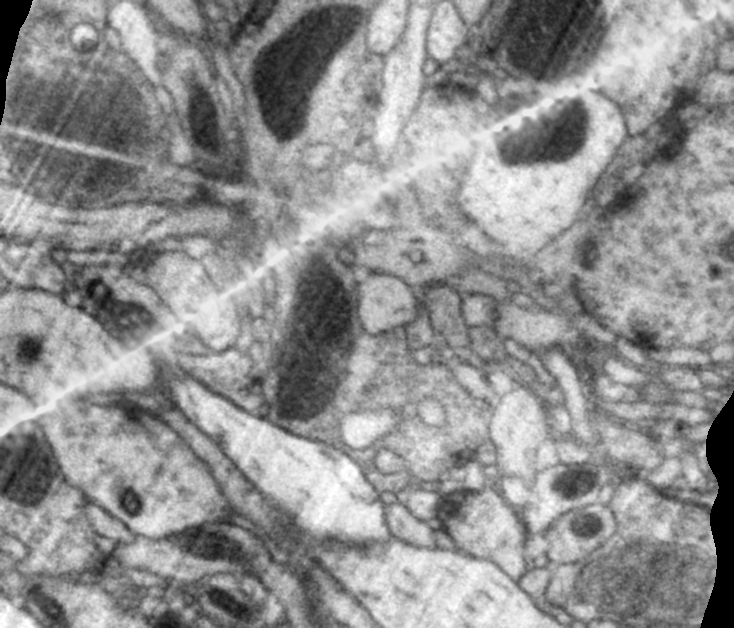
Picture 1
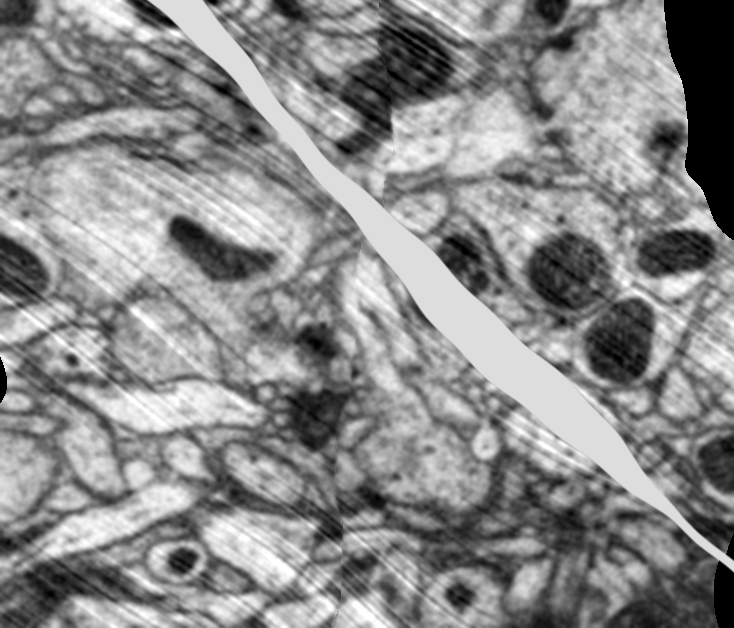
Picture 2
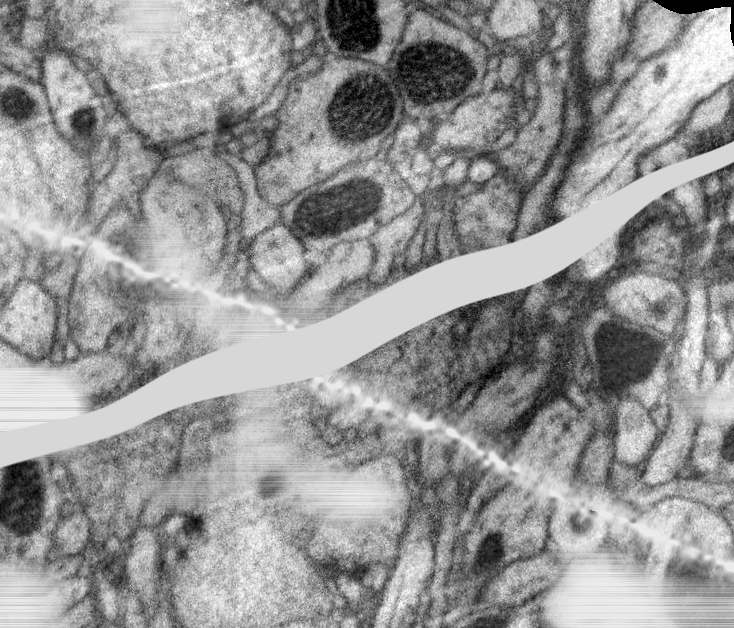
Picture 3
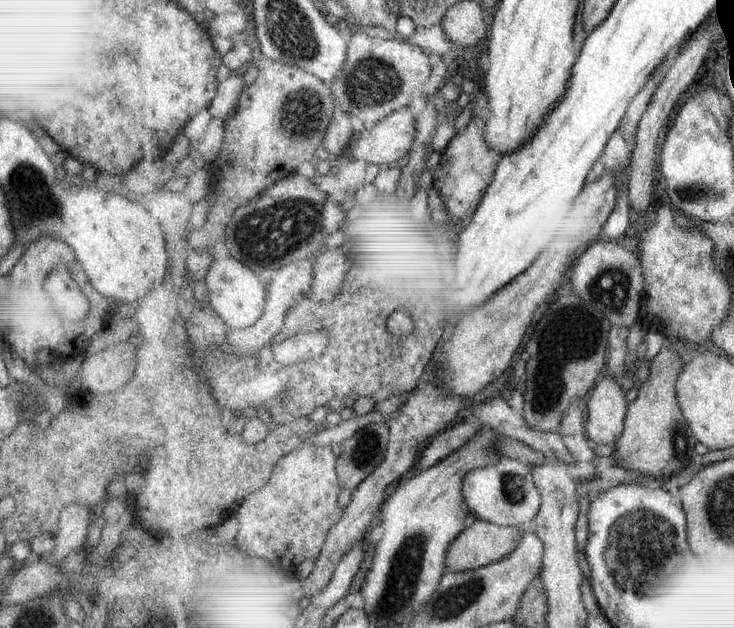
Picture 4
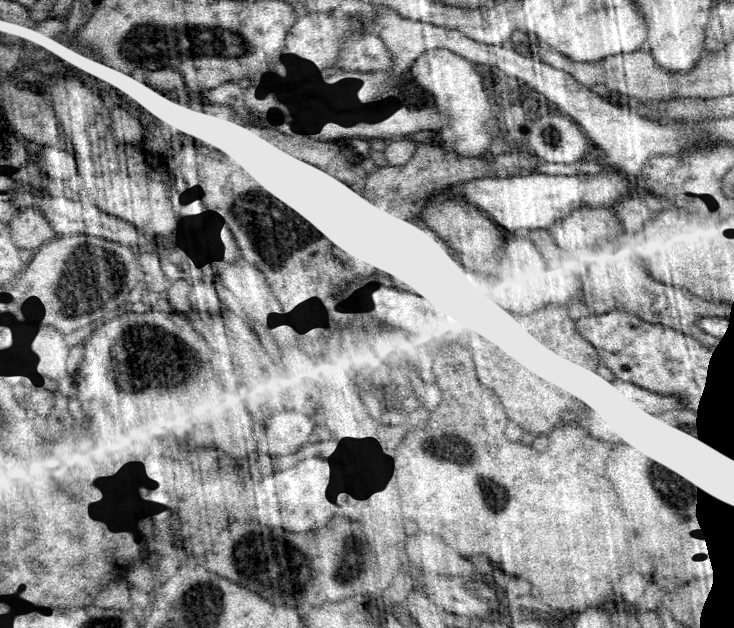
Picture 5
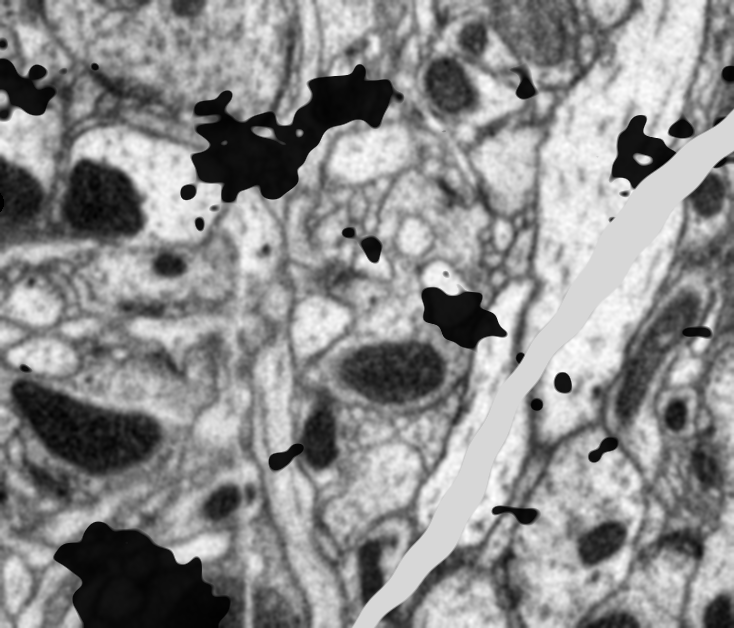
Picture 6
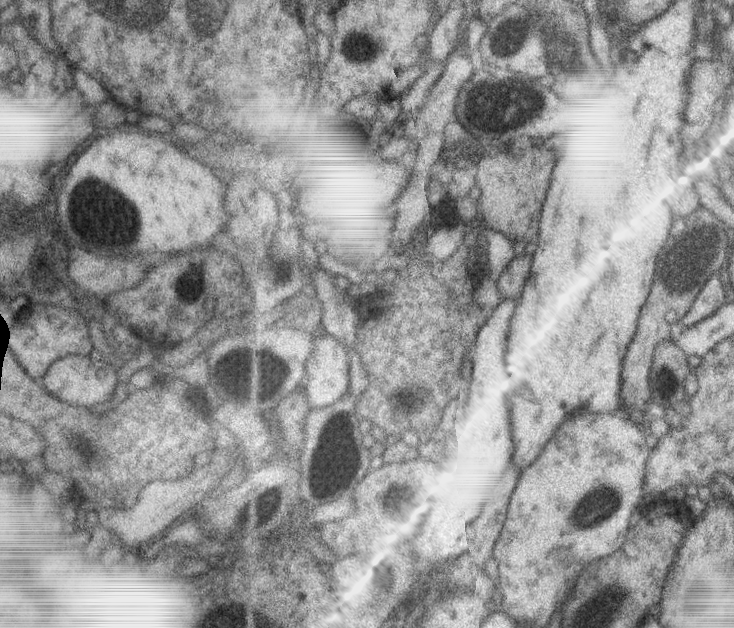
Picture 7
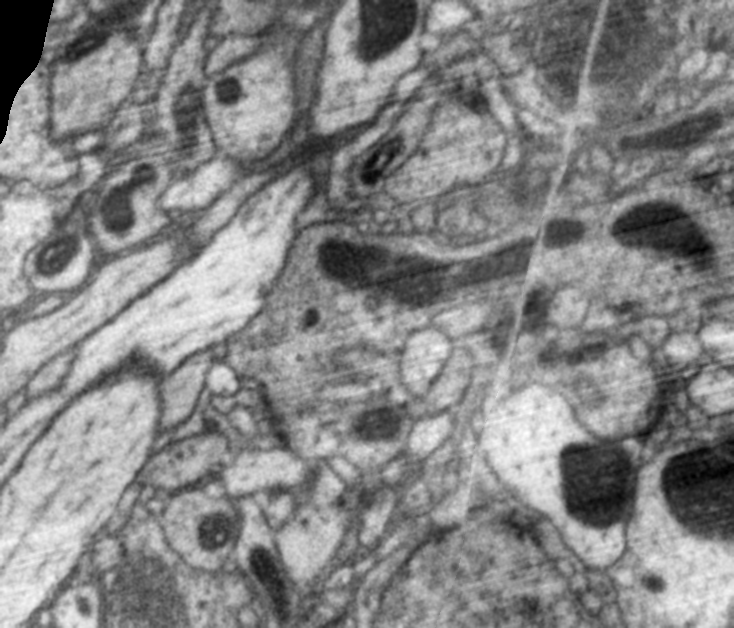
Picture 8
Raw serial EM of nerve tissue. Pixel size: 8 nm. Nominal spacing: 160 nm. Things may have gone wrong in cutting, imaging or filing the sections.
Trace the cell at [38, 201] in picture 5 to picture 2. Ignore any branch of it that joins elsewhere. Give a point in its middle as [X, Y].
[638, 403]

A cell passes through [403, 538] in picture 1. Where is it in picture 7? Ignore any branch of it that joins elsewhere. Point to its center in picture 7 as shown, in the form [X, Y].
[511, 283]

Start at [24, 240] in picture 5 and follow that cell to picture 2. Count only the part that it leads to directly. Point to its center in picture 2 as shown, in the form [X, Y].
[675, 398]

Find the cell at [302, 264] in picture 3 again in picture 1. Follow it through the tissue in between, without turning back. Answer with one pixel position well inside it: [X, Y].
[384, 304]

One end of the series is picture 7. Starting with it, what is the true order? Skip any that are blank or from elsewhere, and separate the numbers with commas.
7, 6, 1, 8, 4, 3, 2, 5

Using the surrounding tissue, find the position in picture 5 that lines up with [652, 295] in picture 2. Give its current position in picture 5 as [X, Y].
[56, 321]

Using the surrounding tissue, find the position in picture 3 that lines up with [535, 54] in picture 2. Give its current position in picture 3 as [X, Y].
[136, 124]

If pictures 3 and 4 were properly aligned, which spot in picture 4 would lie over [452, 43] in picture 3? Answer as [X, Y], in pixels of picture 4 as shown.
[385, 51]

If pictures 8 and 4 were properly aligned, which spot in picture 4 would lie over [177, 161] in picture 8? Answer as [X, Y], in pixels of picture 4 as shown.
[538, 410]

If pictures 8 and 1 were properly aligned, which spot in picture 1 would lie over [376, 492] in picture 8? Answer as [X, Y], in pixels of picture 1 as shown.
[535, 353]

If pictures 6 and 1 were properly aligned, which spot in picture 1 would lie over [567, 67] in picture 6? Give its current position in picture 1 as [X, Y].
[553, 605]

